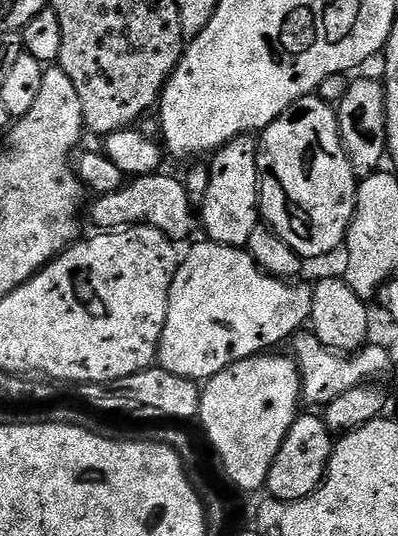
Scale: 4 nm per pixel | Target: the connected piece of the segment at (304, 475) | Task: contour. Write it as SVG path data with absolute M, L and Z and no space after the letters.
M301 413L290 428L278 456L268 473L267 493L278 502L297 502L309 498L323 484L334 449L334 434L323 417Z

